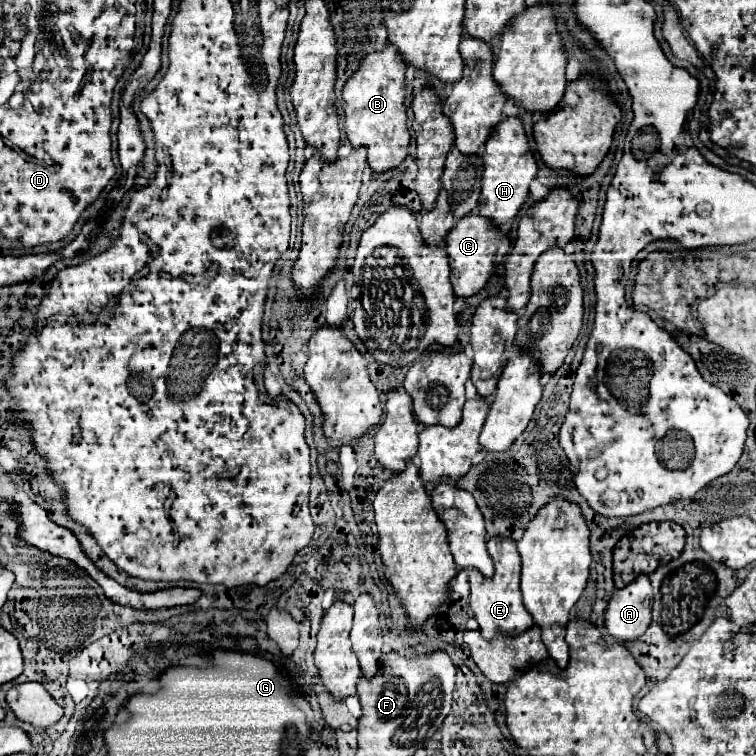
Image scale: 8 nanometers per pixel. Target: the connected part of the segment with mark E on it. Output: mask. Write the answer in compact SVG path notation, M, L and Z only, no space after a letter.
M494 536L488 540L488 552L494 560L496 572L494 576L484 576L478 570L470 570L470 608L478 618L480 630L484 638L494 638L496 632L506 632L516 636L528 630L534 620L522 604L520 594L520 554L516 550L516 542L508 536Z

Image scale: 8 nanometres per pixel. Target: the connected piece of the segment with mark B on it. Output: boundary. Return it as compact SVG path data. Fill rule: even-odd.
M384 42L382 50L372 50L360 60L358 70L346 80L344 90L344 130L352 146L368 148L368 164L380 174L396 168L408 154L410 132L406 114L406 62L394 44Z

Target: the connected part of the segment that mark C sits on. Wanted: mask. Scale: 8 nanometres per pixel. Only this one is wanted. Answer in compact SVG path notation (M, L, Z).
M468 214L466 218L460 218L458 224L446 236L446 250L452 268L450 282L454 286L456 296L472 296L480 292L486 286L494 268L504 262L504 256L510 252L510 246L512 246L510 236L506 236L500 230L500 226L496 226L492 220L488 222L488 218L476 214Z

